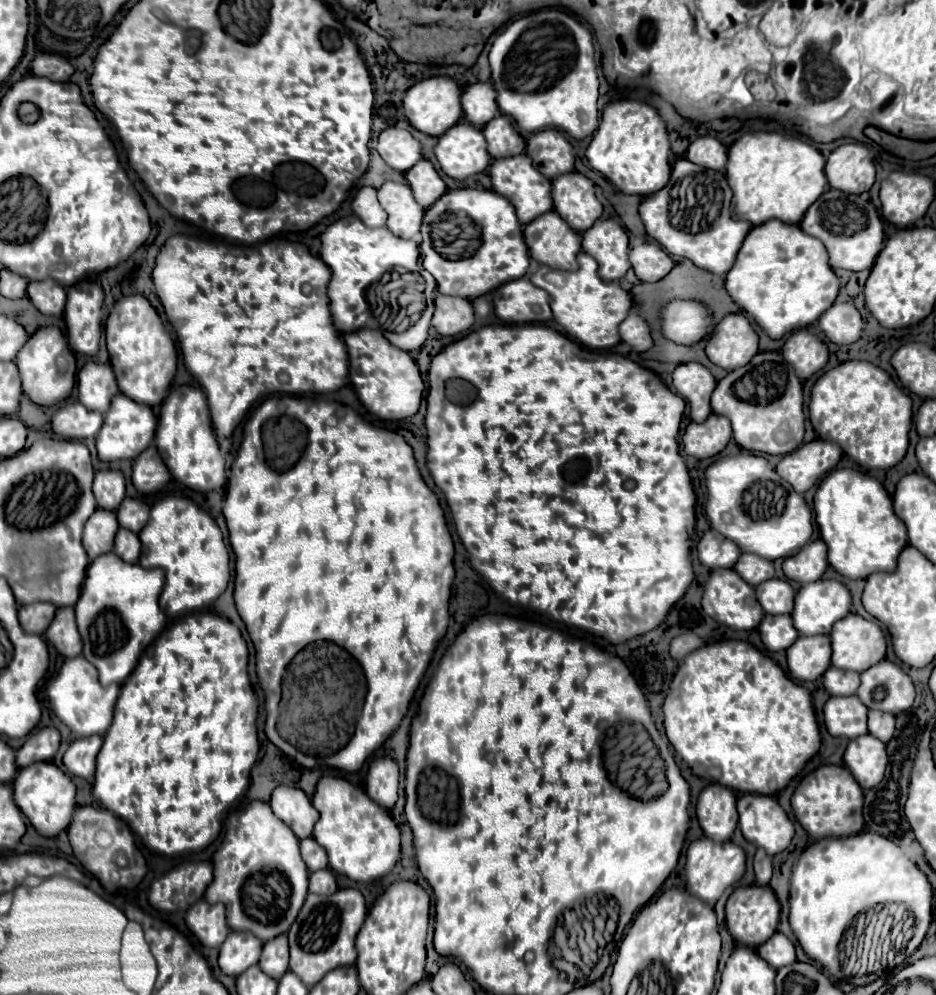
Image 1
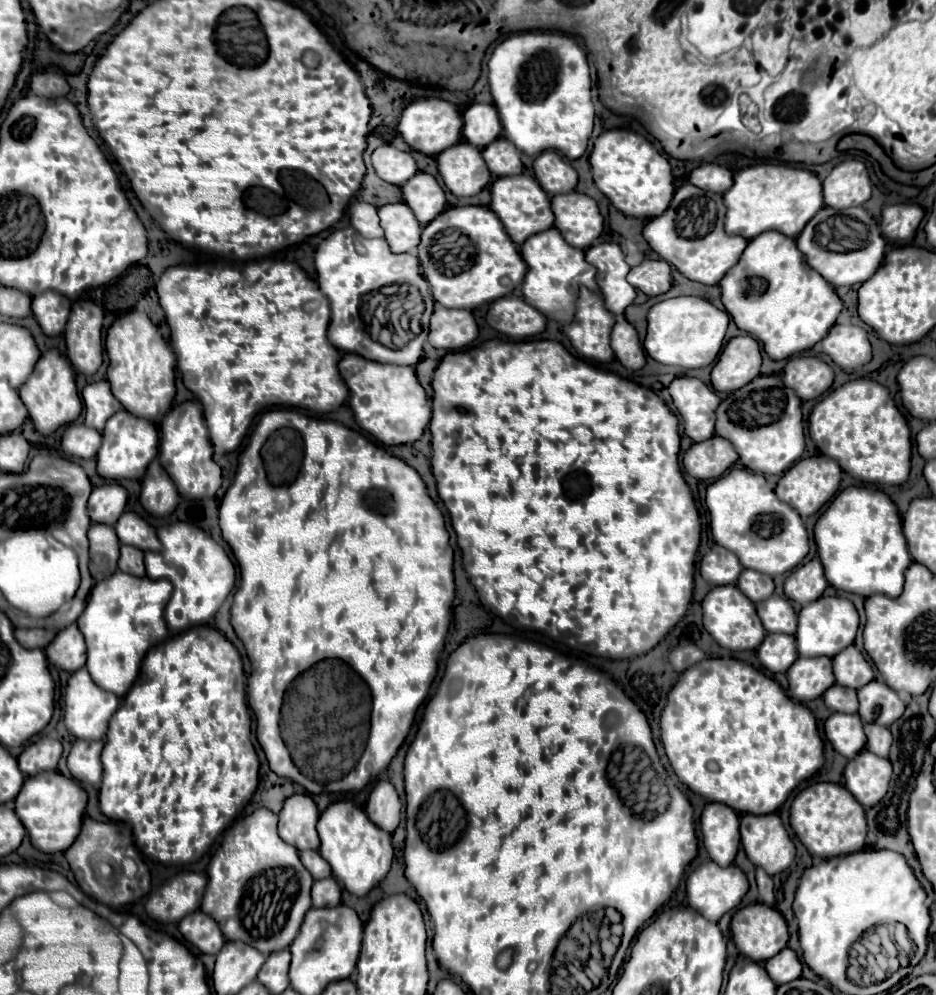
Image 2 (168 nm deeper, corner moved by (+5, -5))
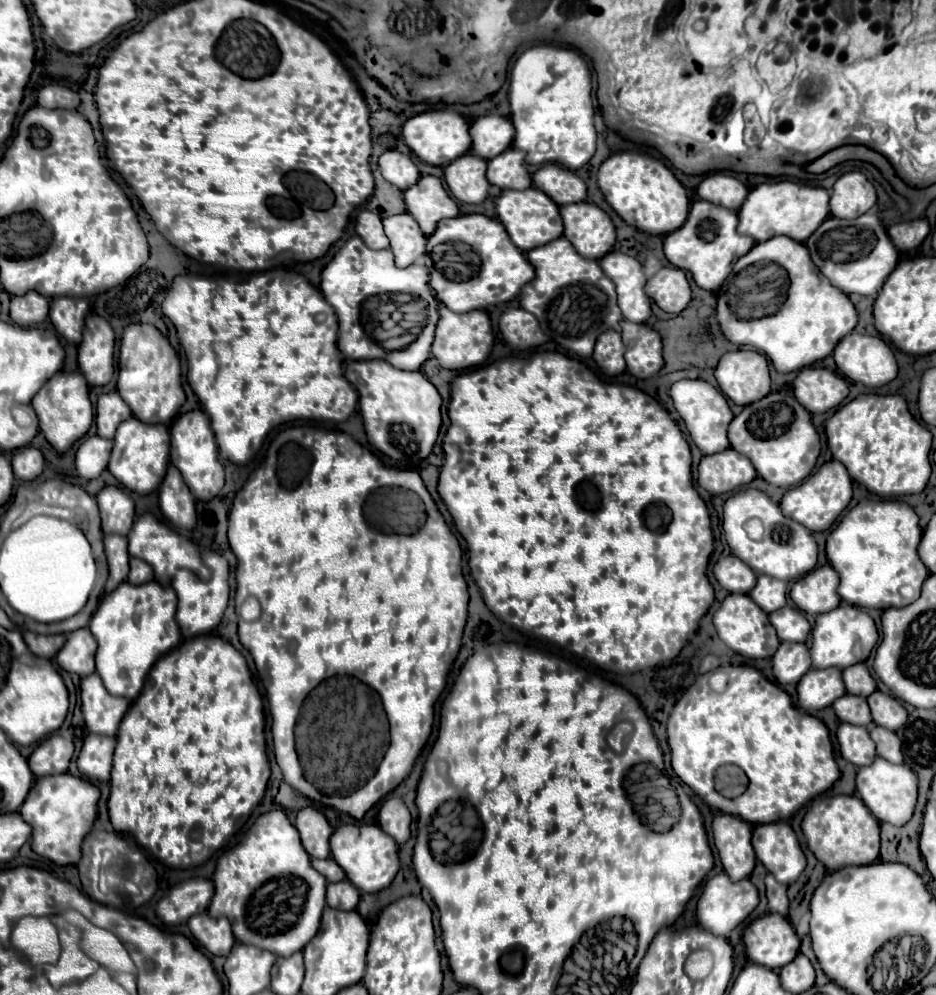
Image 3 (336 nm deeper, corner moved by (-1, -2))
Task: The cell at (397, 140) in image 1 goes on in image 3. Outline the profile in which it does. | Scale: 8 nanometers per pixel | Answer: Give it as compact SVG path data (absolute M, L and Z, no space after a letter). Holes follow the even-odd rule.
M385 151L379 157L379 169L383 173L383 177L393 183L395 187L399 187L401 191L409 189L411 185L415 185L415 181L419 181L421 173L417 169L417 165L411 161L409 155L403 155L399 151Z

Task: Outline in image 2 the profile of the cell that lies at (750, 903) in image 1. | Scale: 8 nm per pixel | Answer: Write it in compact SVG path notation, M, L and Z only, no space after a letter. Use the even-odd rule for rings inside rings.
M761 902L739 908L733 914L731 934L737 950L755 962L769 960L783 950L789 940L781 912Z

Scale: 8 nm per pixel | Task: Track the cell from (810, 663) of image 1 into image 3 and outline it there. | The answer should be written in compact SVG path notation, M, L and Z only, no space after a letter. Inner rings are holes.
M811 669L797 685L799 707L803 711L821 711L843 697L845 683L839 669Z

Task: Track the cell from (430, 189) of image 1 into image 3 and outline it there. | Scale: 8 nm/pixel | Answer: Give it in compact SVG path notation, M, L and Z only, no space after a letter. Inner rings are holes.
M421 177L411 189L405 191L407 211L415 217L423 235L429 237L441 219L457 217L459 209L455 201L443 189L443 183L437 177Z

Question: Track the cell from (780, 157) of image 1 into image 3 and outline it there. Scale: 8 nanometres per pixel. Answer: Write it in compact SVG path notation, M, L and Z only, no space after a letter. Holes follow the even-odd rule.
M791 181L761 183L755 187L747 201L739 209L739 233L753 237L757 243L769 241L777 235L787 235L799 243L805 243L811 233L829 217L829 193L825 189L799 185Z

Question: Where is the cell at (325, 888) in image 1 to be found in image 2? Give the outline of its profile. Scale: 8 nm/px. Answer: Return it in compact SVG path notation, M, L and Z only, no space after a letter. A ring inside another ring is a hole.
M331 876L325 880L315 880L315 884L311 888L311 898L313 898L315 908L337 906L337 904L341 904L341 886Z

